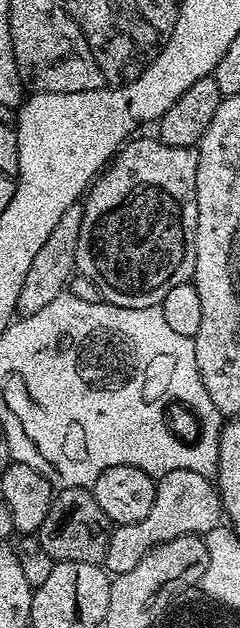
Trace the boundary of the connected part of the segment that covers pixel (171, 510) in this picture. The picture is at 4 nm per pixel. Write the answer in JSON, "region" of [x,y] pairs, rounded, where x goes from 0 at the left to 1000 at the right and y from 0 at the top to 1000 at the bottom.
{"region":[[[713,745],[654,764],[646,799],[629,814],[583,831],[492,834],[458,846],[446,882],[429,893],[442,911],[471,917],[550,908],[579,889],[608,885],[625,873],[750,854],[833,854],[925,839],[929,811],[921,785],[875,760],[829,755],[817,745]]]}

